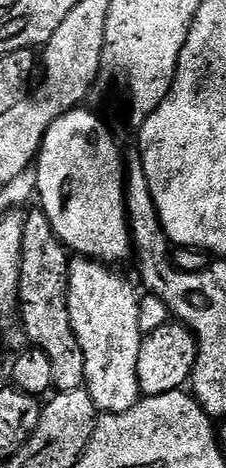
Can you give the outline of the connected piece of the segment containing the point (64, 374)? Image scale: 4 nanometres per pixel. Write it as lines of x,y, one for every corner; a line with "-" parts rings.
42,210
26,213
21,258
21,282
19,283
19,307
21,328
34,347
47,355
55,374
54,387
59,392
71,392
84,387
85,358
71,325
67,305
67,277
69,252
55,236
49,218

